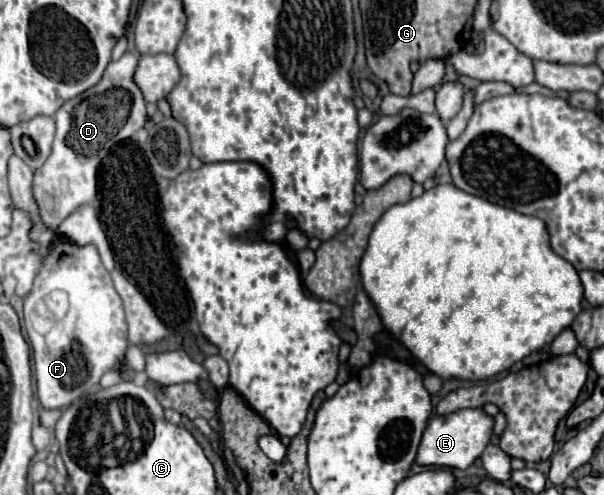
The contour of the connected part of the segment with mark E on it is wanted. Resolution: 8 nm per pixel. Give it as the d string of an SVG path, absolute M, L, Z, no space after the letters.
M467 408L463 412L453 412L451 416L435 416L423 432L415 462L419 466L447 466L465 470L483 454L483 448L489 444L491 424L493 418L487 416L481 408L479 410Z

